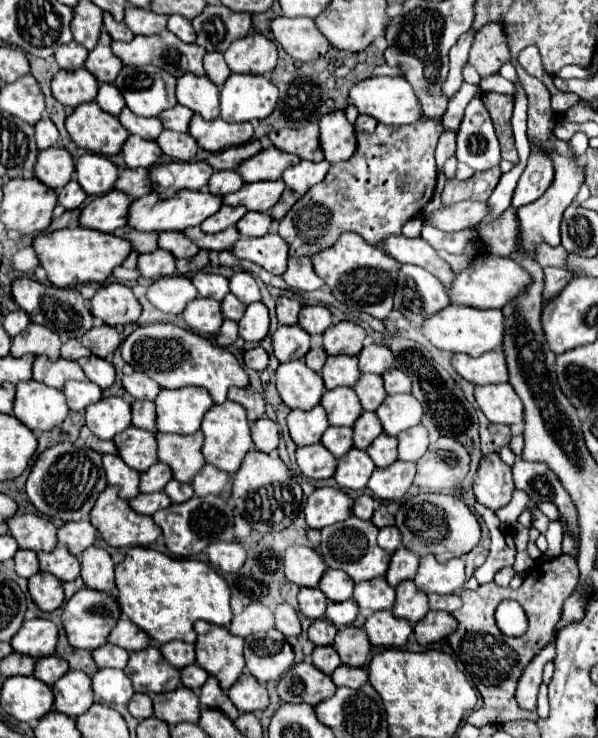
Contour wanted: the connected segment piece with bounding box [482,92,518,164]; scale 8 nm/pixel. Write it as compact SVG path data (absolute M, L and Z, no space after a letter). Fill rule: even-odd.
M484 92L482 100L494 120L494 128L500 140L500 148L502 148L502 158L510 160L510 162L518 162L518 154L516 154L516 146L514 146L514 136L512 136L512 126L510 126L510 118L512 118L512 108L514 108L514 100L512 96L495 92Z

